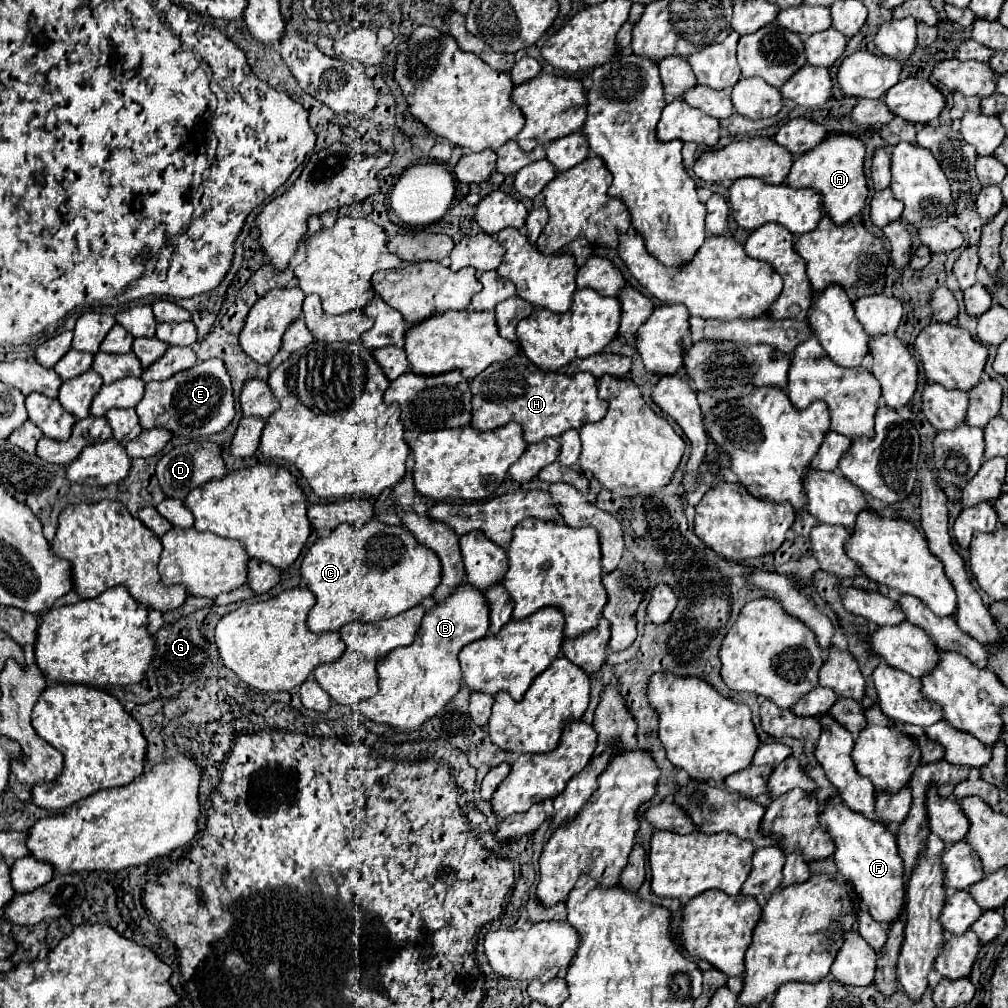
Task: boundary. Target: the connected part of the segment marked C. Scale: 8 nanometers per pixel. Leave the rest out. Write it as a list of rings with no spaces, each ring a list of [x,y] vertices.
[[[347,498],[331,504],[313,504],[309,506],[307,516],[313,528],[335,528],[331,536],[319,538],[309,548],[301,564],[303,580],[317,596],[317,604],[307,616],[311,632],[339,630],[353,620],[377,622],[397,616],[411,606],[421,604],[421,600],[431,596],[437,588],[441,580],[437,556],[399,524],[387,526],[379,520],[371,520],[375,512],[369,500]]]

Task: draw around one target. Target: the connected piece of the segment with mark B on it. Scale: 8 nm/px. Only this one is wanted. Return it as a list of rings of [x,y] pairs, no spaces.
[[[461,584],[455,588],[455,592],[451,596],[447,596],[443,602],[437,602],[425,616],[421,622],[421,628],[415,636],[415,642],[411,646],[401,646],[391,650],[383,660],[379,660],[377,664],[377,674],[379,674],[379,692],[371,698],[363,698],[359,702],[361,712],[375,722],[383,722],[389,724],[401,732],[411,732],[415,728],[419,728],[425,720],[433,718],[439,710],[445,708],[445,704],[459,692],[461,686],[461,668],[459,668],[459,660],[457,654],[463,646],[481,640],[489,630],[489,608],[487,608],[487,600],[483,596],[481,590],[469,586],[469,584]]]

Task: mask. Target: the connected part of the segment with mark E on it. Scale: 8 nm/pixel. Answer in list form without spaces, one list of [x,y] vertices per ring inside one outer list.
[[[205,360],[189,370],[171,376],[165,382],[147,382],[145,396],[135,406],[135,410],[145,430],[161,426],[171,430],[175,436],[211,436],[225,430],[235,416],[231,380],[221,360]]]

